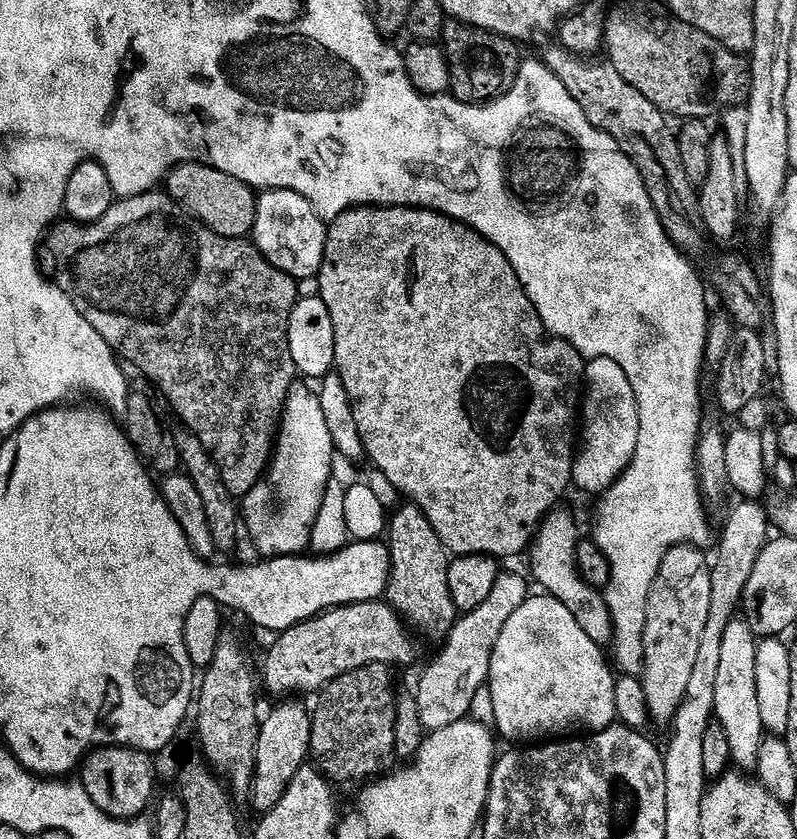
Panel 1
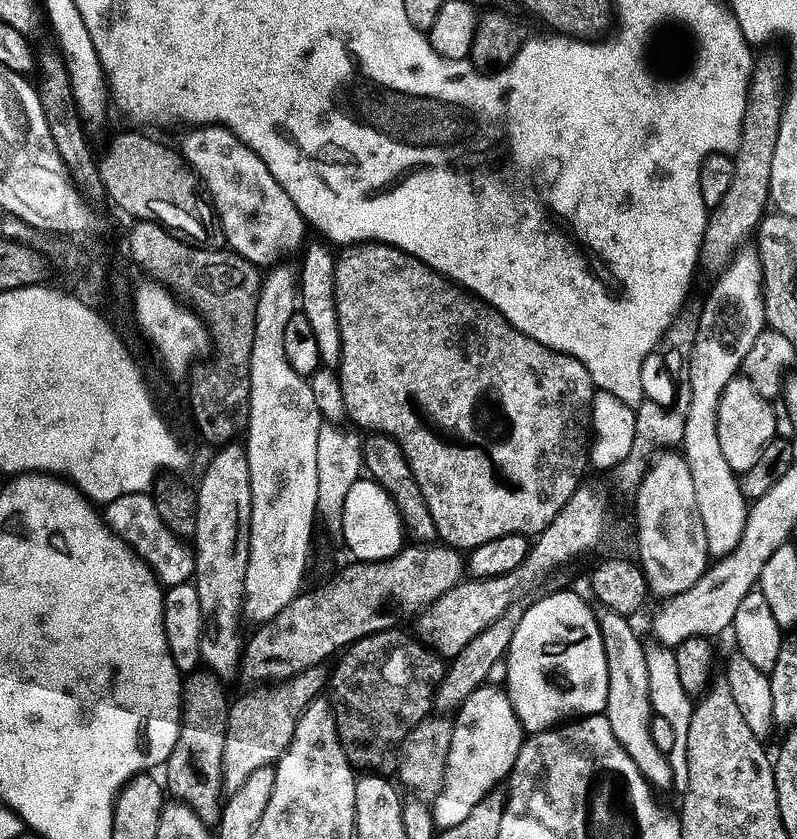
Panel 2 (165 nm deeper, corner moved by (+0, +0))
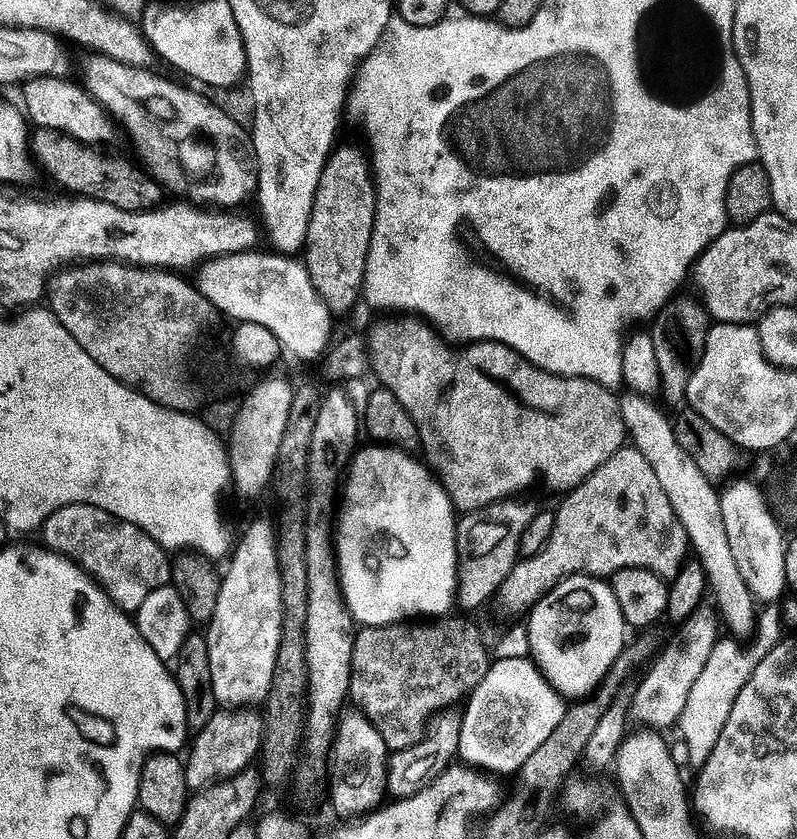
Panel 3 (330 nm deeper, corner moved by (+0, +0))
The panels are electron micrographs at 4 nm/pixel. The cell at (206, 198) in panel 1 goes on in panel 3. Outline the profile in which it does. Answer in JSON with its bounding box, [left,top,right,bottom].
[30,128,162,212]

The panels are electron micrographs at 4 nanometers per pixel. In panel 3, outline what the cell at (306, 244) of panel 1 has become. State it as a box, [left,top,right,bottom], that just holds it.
[82,54,258,210]

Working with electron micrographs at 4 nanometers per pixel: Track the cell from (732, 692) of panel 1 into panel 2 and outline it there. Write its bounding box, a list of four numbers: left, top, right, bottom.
[682,246,767,558]

